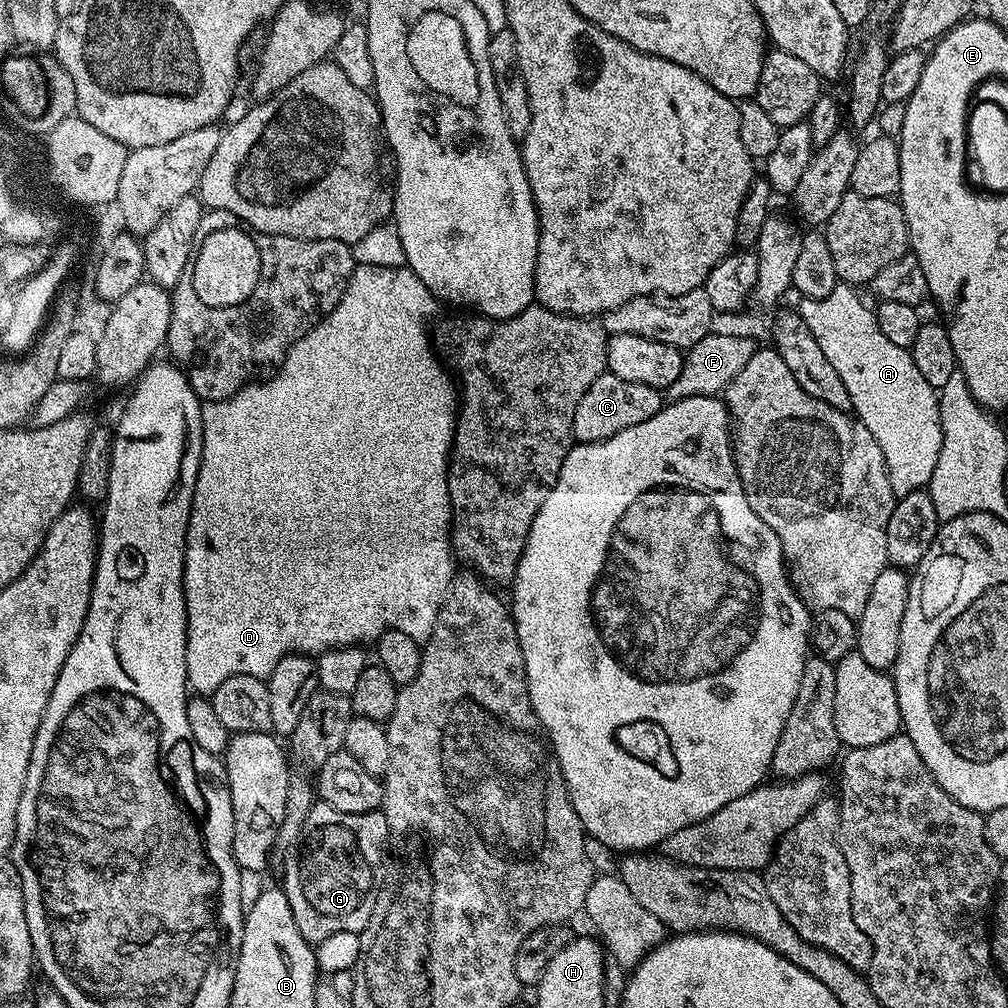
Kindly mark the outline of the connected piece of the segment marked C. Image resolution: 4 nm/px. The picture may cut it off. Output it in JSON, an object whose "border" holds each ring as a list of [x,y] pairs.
{"border":[[[605,371],[582,394],[582,402],[578,402],[578,410],[574,410],[572,423],[573,441],[582,444],[593,444],[599,440],[610,438],[630,426],[638,426],[638,422],[646,422],[646,418],[654,418],[662,407],[662,392],[659,388],[642,386],[638,382],[626,382],[614,373]]]}

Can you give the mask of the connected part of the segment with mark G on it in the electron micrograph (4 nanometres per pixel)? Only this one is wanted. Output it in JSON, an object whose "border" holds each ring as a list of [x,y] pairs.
{"border":[[[317,802],[310,810],[306,822],[302,822],[302,830],[296,843],[292,845],[284,860],[284,881],[282,887],[290,902],[290,910],[294,914],[294,922],[309,944],[316,946],[320,941],[338,931],[354,931],[361,933],[370,922],[370,914],[376,905],[378,883],[376,884],[376,868],[386,856],[388,827],[383,811],[366,814],[342,814],[342,810],[334,810],[334,806]]]}

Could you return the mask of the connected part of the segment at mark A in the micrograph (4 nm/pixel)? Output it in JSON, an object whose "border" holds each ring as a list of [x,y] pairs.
{"border":[[[843,282],[837,283],[830,294],[817,300],[801,299],[798,305],[800,317],[810,326],[810,334],[814,334],[818,346],[822,346],[822,354],[830,358],[830,366],[838,370],[838,378],[846,382],[846,390],[850,390],[852,412],[860,420],[870,434],[874,434],[874,442],[882,450],[882,458],[886,458],[886,470],[890,478],[892,493],[897,498],[927,489],[930,478],[934,474],[934,465],[938,462],[938,450],[942,450],[942,422],[940,421],[940,398],[937,389],[922,378],[918,366],[914,366],[914,358],[909,349],[894,346],[882,330],[878,330],[875,311],[860,301],[855,287]]]}

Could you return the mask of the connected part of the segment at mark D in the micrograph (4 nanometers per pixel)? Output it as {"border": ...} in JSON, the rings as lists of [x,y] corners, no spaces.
{"border":[[[357,264],[357,266],[356,266],[356,268],[355,268],[355,270],[353,270],[353,271],[352,271],[352,277],[351,277],[351,278],[350,278],[350,282],[349,282],[349,283],[348,283],[348,285],[347,285],[347,286],[346,286],[346,290],[345,290],[345,291],[344,291],[344,293],[343,293],[343,294],[342,294],[342,298],[341,298],[341,299],[340,299],[340,301],[339,301],[339,302],[338,302],[338,306],[334,306],[334,310],[330,310],[330,314],[326,314],[326,315],[325,315],[325,316],[323,316],[323,318],[321,318],[321,320],[320,320],[320,321],[318,321],[318,322],[317,322],[317,324],[316,324],[316,325],[315,325],[315,326],[314,326],[314,327],[313,327],[313,328],[312,328],[312,329],[310,329],[310,331],[308,331],[308,332],[307,332],[307,334],[306,334],[306,335],[305,335],[305,336],[303,336],[303,337],[302,337],[302,338],[298,338],[298,342],[294,342],[294,346],[293,346],[293,347],[292,347],[292,349],[291,349],[291,350],[289,350],[289,352],[288,352],[288,353],[287,353],[287,354],[286,354],[286,358],[285,358],[285,359],[284,359],[284,365],[283,365],[283,366],[282,366],[282,367],[281,367],[281,368],[280,368],[280,369],[279,369],[279,370],[278,370],[278,371],[276,371],[276,374],[275,374],[275,376],[273,376],[273,377],[271,377],[271,378],[265,378],[265,379],[263,379],[263,380],[261,380],[261,381],[259,381],[259,382],[253,382],[253,383],[251,383],[251,384],[248,384],[248,385],[246,385],[246,387],[244,387],[244,388],[240,388],[240,389],[239,389],[239,390],[238,390],[238,391],[236,391],[236,393],[234,393],[234,394],[233,394],[233,396],[231,396],[231,397],[230,397],[230,398],[226,398],[226,399],[225,399],[225,400],[210,400],[210,401],[207,401],[207,403],[205,403],[205,404],[204,404],[204,405],[203,405],[203,407],[202,407],[202,434],[203,434],[203,435],[204,435],[204,437],[203,437],[203,438],[202,438],[202,458],[201,458],[201,459],[200,459],[200,469],[199,469],[199,470],[198,470],[198,478],[197,478],[197,479],[196,479],[196,485],[195,485],[195,486],[194,486],[194,498],[193,498],[193,499],[192,499],[192,509],[191,509],[191,510],[190,510],[190,522],[189,522],[189,523],[188,523],[188,533],[187,533],[187,534],[186,534],[186,542],[185,542],[185,543],[184,543],[184,597],[185,597],[185,598],[186,598],[186,618],[187,618],[187,619],[188,619],[188,637],[187,637],[187,638],[186,638],[186,674],[187,674],[187,675],[188,675],[188,687],[189,687],[189,689],[191,689],[191,691],[192,691],[192,692],[193,692],[193,693],[196,693],[196,694],[211,694],[211,692],[213,692],[213,691],[214,691],[214,690],[218,690],[218,686],[222,686],[222,682],[226,682],[226,678],[234,678],[234,677],[235,677],[235,676],[237,676],[237,675],[238,675],[238,674],[250,674],[250,675],[251,675],[251,676],[258,676],[258,677],[261,677],[261,678],[266,678],[266,677],[268,677],[268,675],[270,675],[270,673],[271,673],[271,672],[272,672],[272,671],[273,671],[273,670],[274,670],[274,666],[278,666],[278,662],[279,662],[279,661],[280,661],[280,659],[282,659],[282,658],[283,658],[283,657],[284,657],[284,656],[286,656],[286,655],[288,655],[288,653],[290,653],[290,652],[303,652],[303,653],[305,653],[305,654],[319,654],[319,653],[321,653],[321,652],[328,652],[328,651],[330,651],[330,649],[332,649],[332,648],[350,648],[350,647],[353,647],[353,646],[360,646],[360,645],[364,645],[364,646],[368,646],[368,645],[371,645],[371,644],[372,644],[372,643],[373,643],[373,642],[374,642],[374,641],[375,641],[375,640],[377,640],[377,639],[378,639],[378,638],[379,638],[379,636],[380,636],[380,635],[382,635],[382,634],[383,634],[383,632],[388,632],[388,631],[390,631],[390,630],[391,630],[391,629],[392,629],[392,628],[393,628],[393,629],[394,629],[394,630],[402,630],[402,634],[410,634],[410,638],[414,638],[414,639],[415,639],[415,640],[419,640],[419,641],[421,641],[421,642],[423,642],[423,641],[425,641],[425,640],[427,640],[427,639],[428,639],[428,636],[429,636],[429,635],[430,635],[430,633],[432,633],[432,631],[433,631],[433,630],[434,630],[434,622],[435,622],[435,621],[436,621],[436,619],[437,619],[437,618],[438,618],[438,610],[439,610],[439,609],[440,609],[440,607],[441,607],[441,606],[442,606],[442,602],[443,602],[443,601],[444,601],[444,596],[445,596],[445,595],[446,595],[446,594],[447,594],[447,593],[448,593],[448,588],[449,588],[449,586],[451,586],[451,585],[452,585],[452,577],[453,577],[453,575],[454,575],[454,567],[453,567],[453,568],[452,568],[452,564],[453,564],[453,565],[454,565],[454,553],[453,553],[453,550],[452,550],[452,546],[451,546],[451,543],[450,543],[450,533],[451,533],[451,530],[452,530],[452,507],[451,507],[451,506],[450,506],[450,490],[449,490],[449,489],[448,489],[448,458],[449,458],[449,456],[451,456],[451,454],[452,454],[452,439],[453,439],[453,438],[454,438],[454,434],[455,434],[455,433],[456,433],[456,417],[457,417],[457,415],[458,415],[458,388],[457,388],[457,385],[456,385],[456,384],[455,384],[455,383],[454,383],[454,380],[453,380],[453,377],[452,377],[452,376],[451,376],[451,375],[450,375],[450,372],[449,372],[449,369],[448,369],[448,368],[447,368],[447,367],[445,367],[445,365],[444,365],[444,364],[443,364],[443,363],[442,363],[442,360],[441,360],[441,357],[440,357],[440,356],[439,356],[439,355],[438,355],[438,352],[437,352],[437,349],[436,349],[436,348],[435,348],[435,347],[434,347],[434,340],[433,340],[433,337],[432,337],[432,336],[431,336],[431,335],[430,335],[430,332],[429,332],[429,336],[428,336],[428,319],[430,319],[430,318],[431,318],[431,316],[432,316],[432,315],[434,315],[434,314],[435,314],[435,312],[436,312],[436,307],[438,307],[438,301],[437,301],[437,299],[436,299],[436,296],[435,296],[435,295],[434,295],[434,294],[433,294],[433,292],[432,292],[432,291],[430,291],[430,289],[428,289],[428,287],[426,287],[426,286],[425,286],[425,284],[424,284],[424,283],[422,283],[422,282],[421,282],[421,280],[420,280],[420,279],[419,279],[419,278],[418,278],[418,274],[414,274],[414,273],[413,273],[413,272],[412,272],[412,271],[410,271],[410,270],[409,270],[409,268],[408,268],[408,267],[407,267],[407,266],[405,266],[405,267],[403,267],[403,268],[395,268],[395,267],[394,267],[394,266],[366,266],[366,265],[365,265],[365,264]]]}

